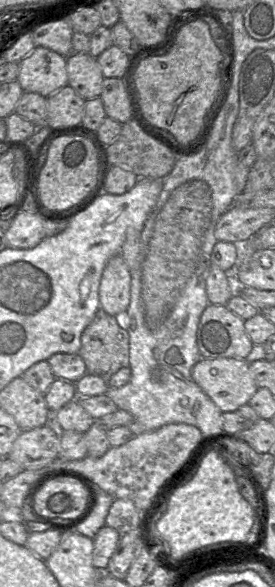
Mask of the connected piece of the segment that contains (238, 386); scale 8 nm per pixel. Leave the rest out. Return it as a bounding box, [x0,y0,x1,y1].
[192,358,258,413]

